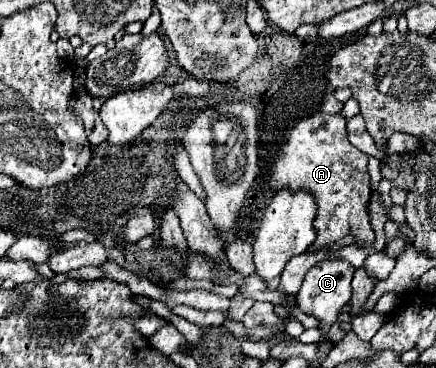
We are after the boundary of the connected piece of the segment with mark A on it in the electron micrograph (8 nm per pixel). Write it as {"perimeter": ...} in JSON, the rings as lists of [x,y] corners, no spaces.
{"perimeter":[[[320,111],[300,119],[290,129],[286,143],[278,147],[276,155],[272,157],[270,171],[266,173],[264,185],[268,185],[274,193],[282,189],[306,189],[314,197],[316,239],[308,247],[308,253],[330,249],[336,241],[348,235],[358,241],[358,247],[368,247],[376,241],[376,233],[372,231],[368,217],[368,201],[372,189],[366,165],[366,155],[348,141],[346,119],[340,113],[330,115]]]}

